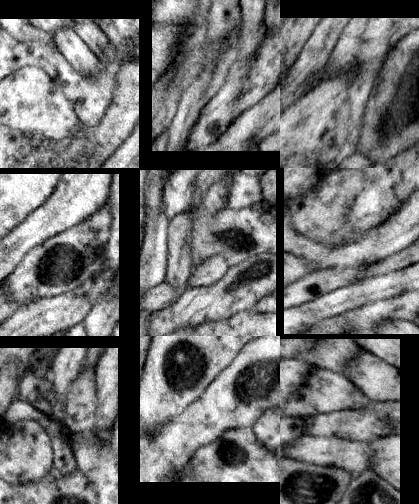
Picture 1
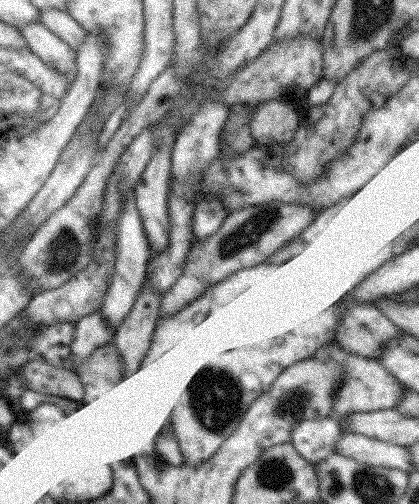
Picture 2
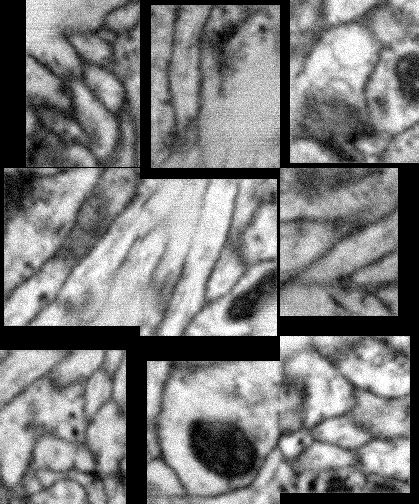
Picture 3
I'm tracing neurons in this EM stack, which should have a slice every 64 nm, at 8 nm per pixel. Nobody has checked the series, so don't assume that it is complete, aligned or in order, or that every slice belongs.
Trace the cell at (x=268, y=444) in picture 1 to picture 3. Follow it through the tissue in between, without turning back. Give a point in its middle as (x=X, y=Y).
(x=291, y=446)

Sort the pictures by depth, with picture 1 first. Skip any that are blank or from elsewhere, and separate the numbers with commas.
1, 2, 3

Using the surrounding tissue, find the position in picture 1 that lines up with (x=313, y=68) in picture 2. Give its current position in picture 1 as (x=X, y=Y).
(x=351, y=135)

